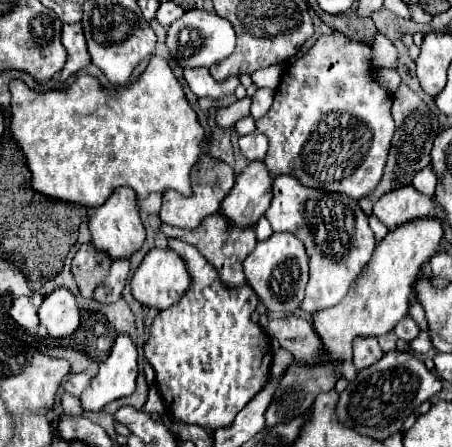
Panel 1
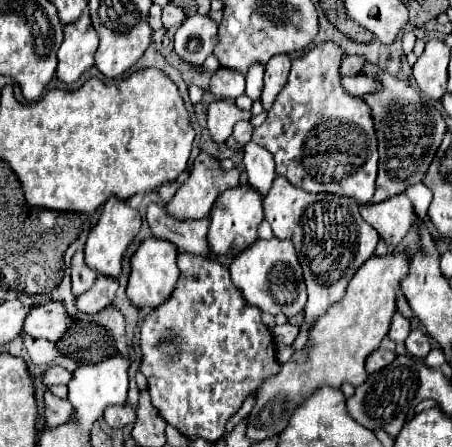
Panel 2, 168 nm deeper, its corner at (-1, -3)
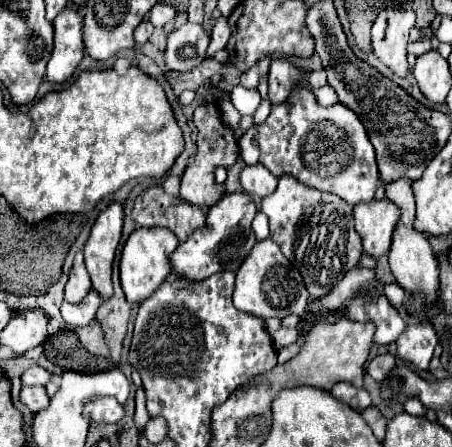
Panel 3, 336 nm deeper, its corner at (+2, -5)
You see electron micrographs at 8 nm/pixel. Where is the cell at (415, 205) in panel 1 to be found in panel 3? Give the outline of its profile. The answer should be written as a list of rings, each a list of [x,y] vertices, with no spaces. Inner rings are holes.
[[[372,199],[368,203],[354,205],[356,231],[364,241],[364,253],[380,257],[390,251],[392,235],[400,219],[400,209],[388,199]]]

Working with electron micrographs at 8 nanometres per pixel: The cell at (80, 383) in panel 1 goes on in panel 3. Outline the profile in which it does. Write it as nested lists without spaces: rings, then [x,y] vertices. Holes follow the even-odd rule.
[[[30,367],[22,373],[22,385],[46,385],[52,379],[52,373],[44,367]]]

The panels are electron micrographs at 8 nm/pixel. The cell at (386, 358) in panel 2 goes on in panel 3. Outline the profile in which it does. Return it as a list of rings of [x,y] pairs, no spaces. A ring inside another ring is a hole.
[[[384,353],[384,355],[378,355],[378,357],[374,357],[370,363],[368,363],[368,369],[366,369],[366,373],[372,377],[372,379],[376,379],[376,381],[382,381],[386,375],[388,375],[388,371],[394,367],[394,357],[390,355],[390,353]]]

